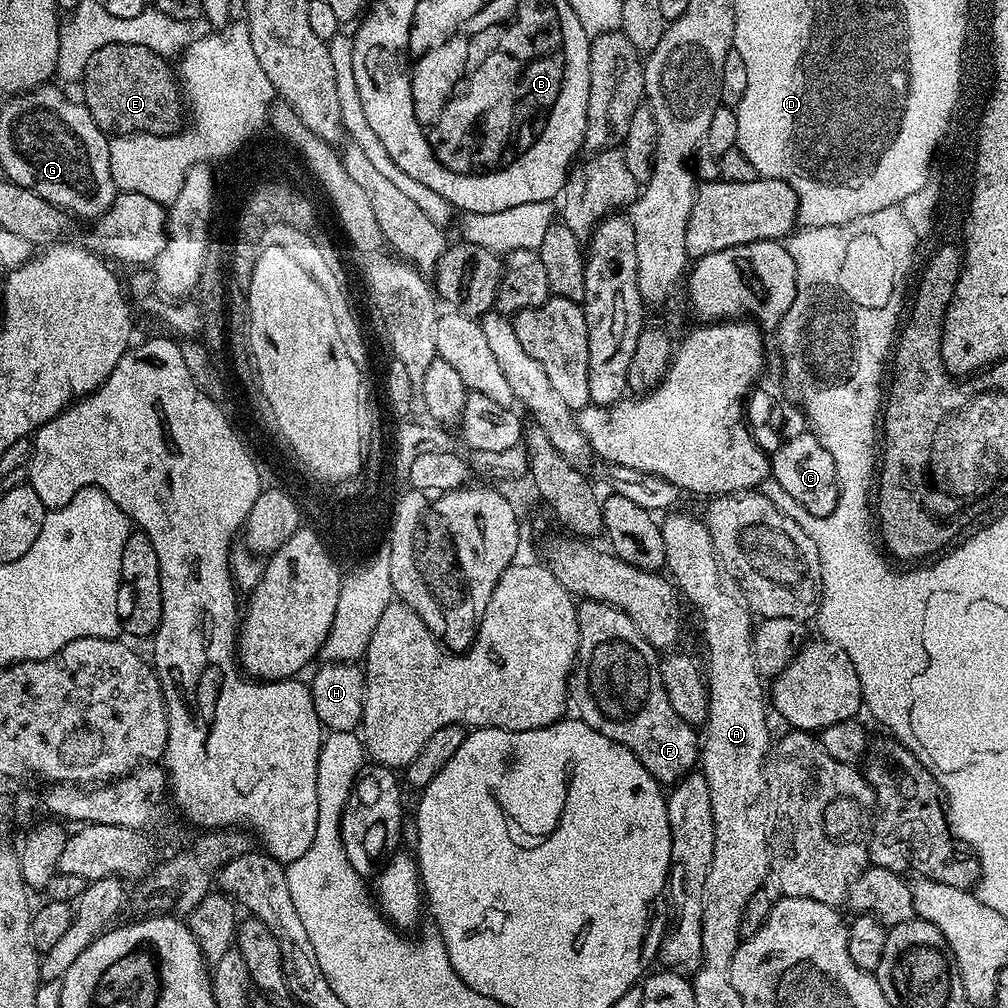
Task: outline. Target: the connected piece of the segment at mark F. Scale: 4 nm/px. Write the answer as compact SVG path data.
M580 600L576 605L576 613L578 614L578 626L580 627L580 641L578 642L578 654L576 655L576 666L572 669L571 676L568 677L568 694L570 697L571 707L576 707L575 715L586 722L586 726L590 726L594 730L598 730L598 734L606 734L606 738L610 738L614 742L618 742L622 746L626 746L626 750L630 750L638 758L638 762L642 762L642 766L646 766L646 770L650 770L650 774L662 786L671 786L676 783L682 776L687 776L689 772L697 767L700 759L701 745L698 743L698 732L693 725L682 722L682 718L678 718L678 714L674 710L674 706L670 706L670 698L666 698L666 690L662 686L662 674L660 673L660 656L657 649L650 646L650 642L646 642L646 638L642 638L642 634L638 634L638 626L634 626L634 622L626 614L622 614L622 610L618 610L609 604L603 604L597 600Z

